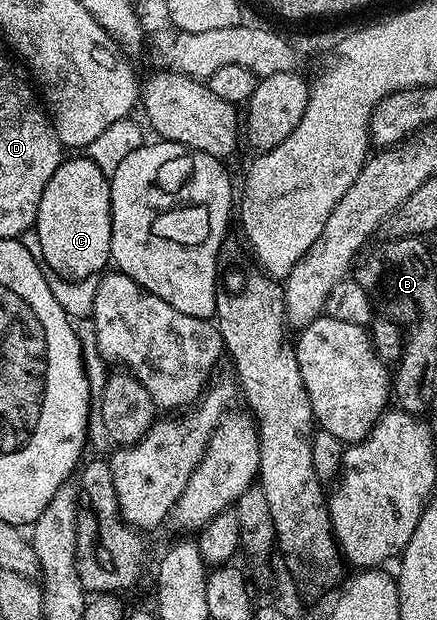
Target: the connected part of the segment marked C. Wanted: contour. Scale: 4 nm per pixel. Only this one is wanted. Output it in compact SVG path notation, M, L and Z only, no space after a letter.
M71 155L60 161L57 171L53 171L53 179L41 191L33 228L41 239L44 263L57 274L76 283L102 274L111 261L109 177L86 155Z

